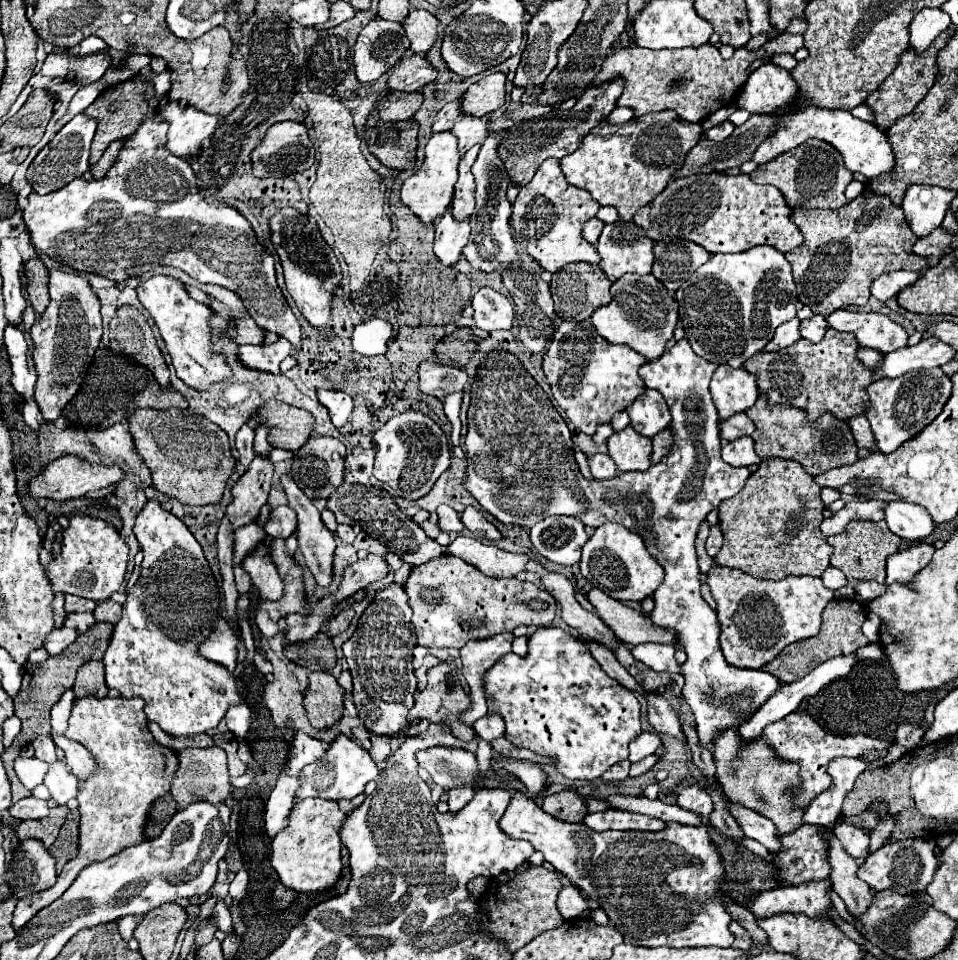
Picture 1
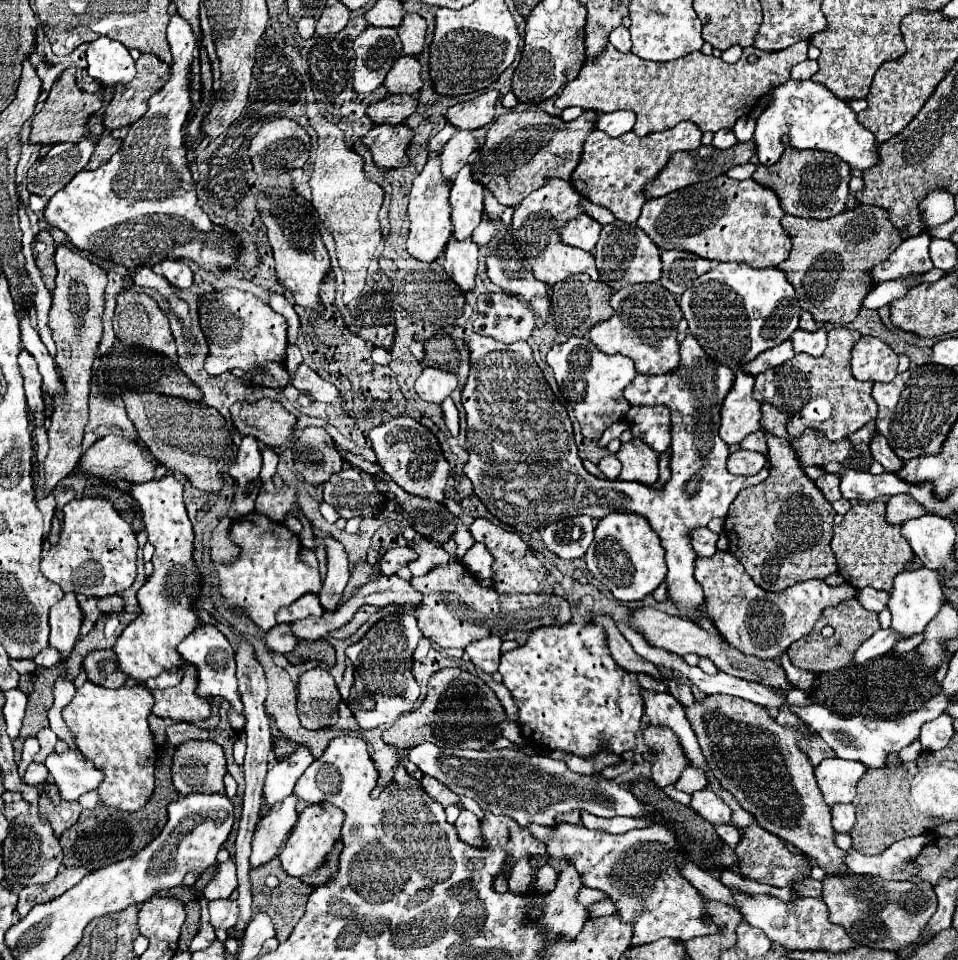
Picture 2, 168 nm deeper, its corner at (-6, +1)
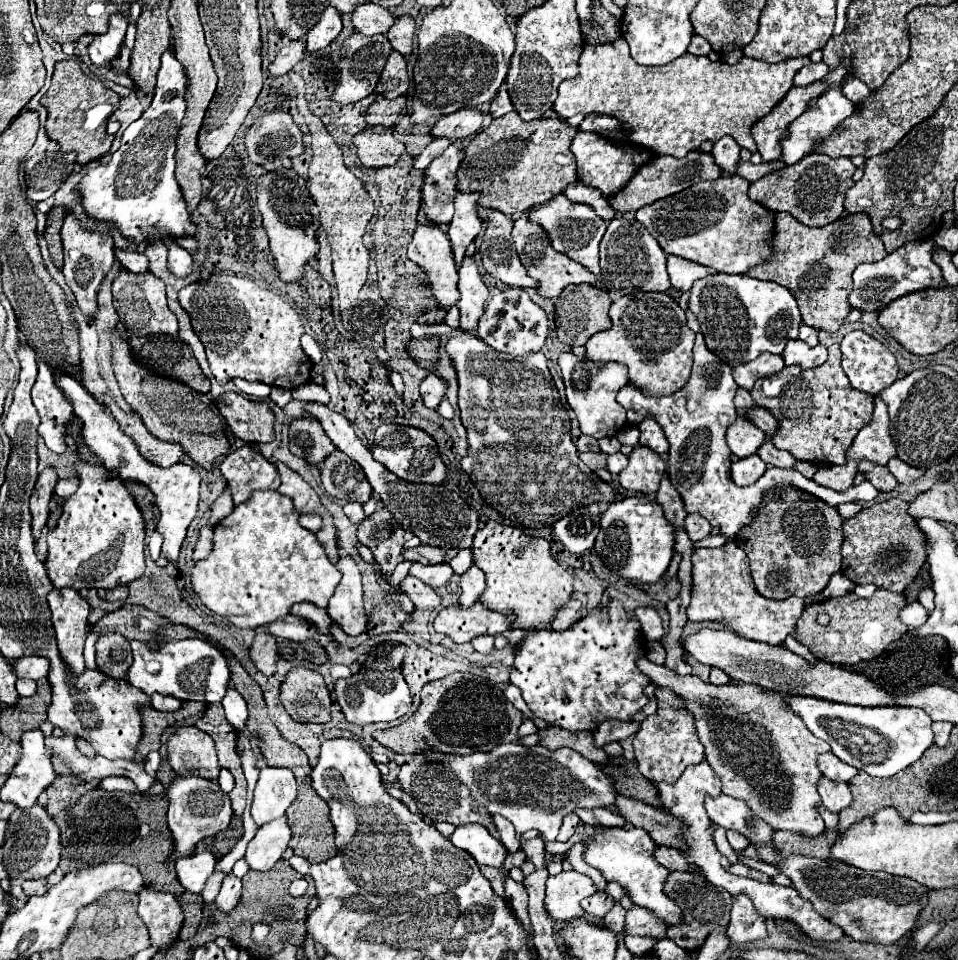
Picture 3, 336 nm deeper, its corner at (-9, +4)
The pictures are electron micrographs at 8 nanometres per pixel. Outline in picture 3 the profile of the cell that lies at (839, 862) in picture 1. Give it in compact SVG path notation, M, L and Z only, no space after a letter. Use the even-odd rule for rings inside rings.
M644 655L636 659L636 665L644 675L650 677L652 683L656 683L658 687L672 689L684 701L684 709L692 713L696 721L696 733L698 733L700 743L706 749L706 761L722 781L722 793L742 799L774 831L782 829L782 831L792 831L804 837L818 837L826 831L824 819L820 817L820 809L818 809L820 807L818 781L822 773L816 765L816 757L828 751L828 743L812 735L808 727L804 725L804 721L794 711L788 711L784 703L780 703L782 695L770 693L770 695L764 695L764 699L756 695L706 695L706 705L710 711L698 711L698 677L694 675L680 677L678 673L674 673L672 669L664 665L650 663Z

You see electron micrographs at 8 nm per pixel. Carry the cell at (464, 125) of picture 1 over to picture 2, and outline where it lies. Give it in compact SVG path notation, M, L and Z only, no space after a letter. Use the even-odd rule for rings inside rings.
M459 130L441 150L441 174L445 182L453 182L457 172L469 162L469 156L477 150L479 142L471 130Z

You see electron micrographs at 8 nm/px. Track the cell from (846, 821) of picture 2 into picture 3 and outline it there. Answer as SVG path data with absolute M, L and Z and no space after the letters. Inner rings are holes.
M820 779L820 797L822 805L832 813L840 813L842 809L852 805L852 793L846 783L832 783L828 779Z

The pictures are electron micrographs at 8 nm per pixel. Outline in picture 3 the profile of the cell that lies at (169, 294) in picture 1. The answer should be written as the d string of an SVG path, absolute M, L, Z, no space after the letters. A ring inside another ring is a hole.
M116 251L116 257L118 261L130 271L130 273L136 273L136 275L142 275L148 271L150 267L150 261L144 253L128 253L128 251Z

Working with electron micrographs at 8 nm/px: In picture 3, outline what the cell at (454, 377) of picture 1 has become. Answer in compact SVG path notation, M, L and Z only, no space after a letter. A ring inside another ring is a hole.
M428 375L422 383L420 383L420 393L424 399L424 405L430 409L436 409L440 405L440 401L444 399L448 389L448 383L438 377L438 375Z

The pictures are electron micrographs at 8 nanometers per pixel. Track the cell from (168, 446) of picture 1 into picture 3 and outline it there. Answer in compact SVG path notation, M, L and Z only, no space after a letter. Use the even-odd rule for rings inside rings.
M118 333L114 335L112 345L112 363L120 391L132 407L132 411L140 415L142 423L156 439L162 439L166 443L178 443L182 451L202 469L212 469L218 459L230 453L228 427L218 411L218 405L210 399L210 395L202 395L180 381L166 379L142 369L138 363L132 361L130 347L126 339L122 339Z

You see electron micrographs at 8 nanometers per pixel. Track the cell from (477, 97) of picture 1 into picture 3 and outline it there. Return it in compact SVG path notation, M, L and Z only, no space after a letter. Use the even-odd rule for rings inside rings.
M468 107L468 109L460 109L456 113L450 113L446 117L442 117L434 127L432 127L432 135L434 137L448 137L452 141L456 139L466 139L474 133L478 133L484 125L484 113L476 107Z

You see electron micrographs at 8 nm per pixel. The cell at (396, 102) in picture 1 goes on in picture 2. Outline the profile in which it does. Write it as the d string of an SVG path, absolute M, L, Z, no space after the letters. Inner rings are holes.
M387 94L383 100L371 104L367 108L367 116L373 124L403 124L417 108L415 96L391 96Z

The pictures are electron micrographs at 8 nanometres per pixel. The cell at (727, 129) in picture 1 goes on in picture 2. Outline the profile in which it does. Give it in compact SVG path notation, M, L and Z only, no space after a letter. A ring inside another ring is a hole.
M719 130L713 138L713 146L719 150L729 150L735 144L737 144L737 138L735 138L733 130Z

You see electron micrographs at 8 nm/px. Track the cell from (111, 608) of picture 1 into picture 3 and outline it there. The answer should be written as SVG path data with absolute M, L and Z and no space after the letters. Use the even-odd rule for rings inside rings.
M120 585L116 589L98 589L98 597L106 599L106 601L124 601L128 597L128 587Z

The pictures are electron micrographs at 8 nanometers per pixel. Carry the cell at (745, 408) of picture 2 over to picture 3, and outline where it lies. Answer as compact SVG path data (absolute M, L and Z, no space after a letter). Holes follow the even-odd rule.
M738 415L726 431L726 441L730 451L742 459L756 453L756 449L764 441L764 431L760 431L748 417Z

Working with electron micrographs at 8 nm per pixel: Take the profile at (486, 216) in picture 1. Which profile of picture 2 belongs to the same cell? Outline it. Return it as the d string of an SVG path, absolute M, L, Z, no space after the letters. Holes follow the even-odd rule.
M483 214L483 220L481 224L475 228L475 232L471 234L471 240L477 244L477 246L491 246L495 242L495 222L491 222L487 218L487 214Z

